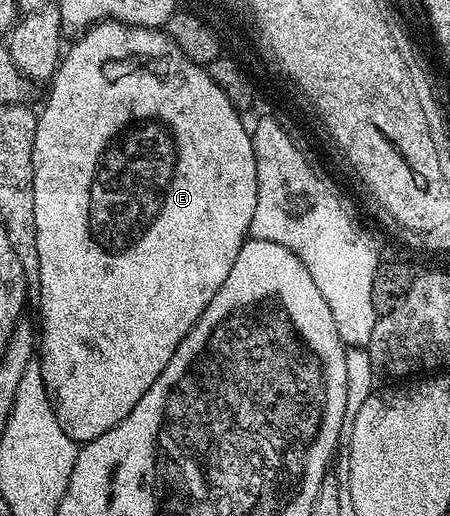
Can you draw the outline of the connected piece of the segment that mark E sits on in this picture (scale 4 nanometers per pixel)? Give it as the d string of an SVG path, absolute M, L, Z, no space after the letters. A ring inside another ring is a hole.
M104 20L98 24L92 24L86 32L78 37L79 40L75 45L66 49L65 55L60 59L58 68L55 69L55 75L50 81L51 93L47 96L47 105L40 111L37 116L37 130L35 131L35 141L33 142L33 218L35 219L35 241L37 242L37 258L39 259L39 316L43 319L43 332L41 328L41 343L38 345L37 363L43 372L47 393L51 399L53 410L57 414L57 422L61 422L61 430L69 434L69 438L75 441L76 445L82 446L87 444L93 438L105 434L105 430L113 430L121 418L125 418L141 402L145 390L157 382L161 370L169 366L169 358L177 350L177 346L189 334L189 330L201 318L203 311L209 306L213 294L221 290L221 282L229 278L229 270L233 262L237 262L237 254L241 250L243 241L248 239L253 222L253 210L257 210L257 162L253 154L253 146L248 135L240 128L241 118L237 110L233 108L233 102L225 98L225 92L213 78L209 78L205 70L198 64L194 64L188 56L181 51L176 44L171 41L166 31L158 28L142 28L137 24L123 24L120 20Z

